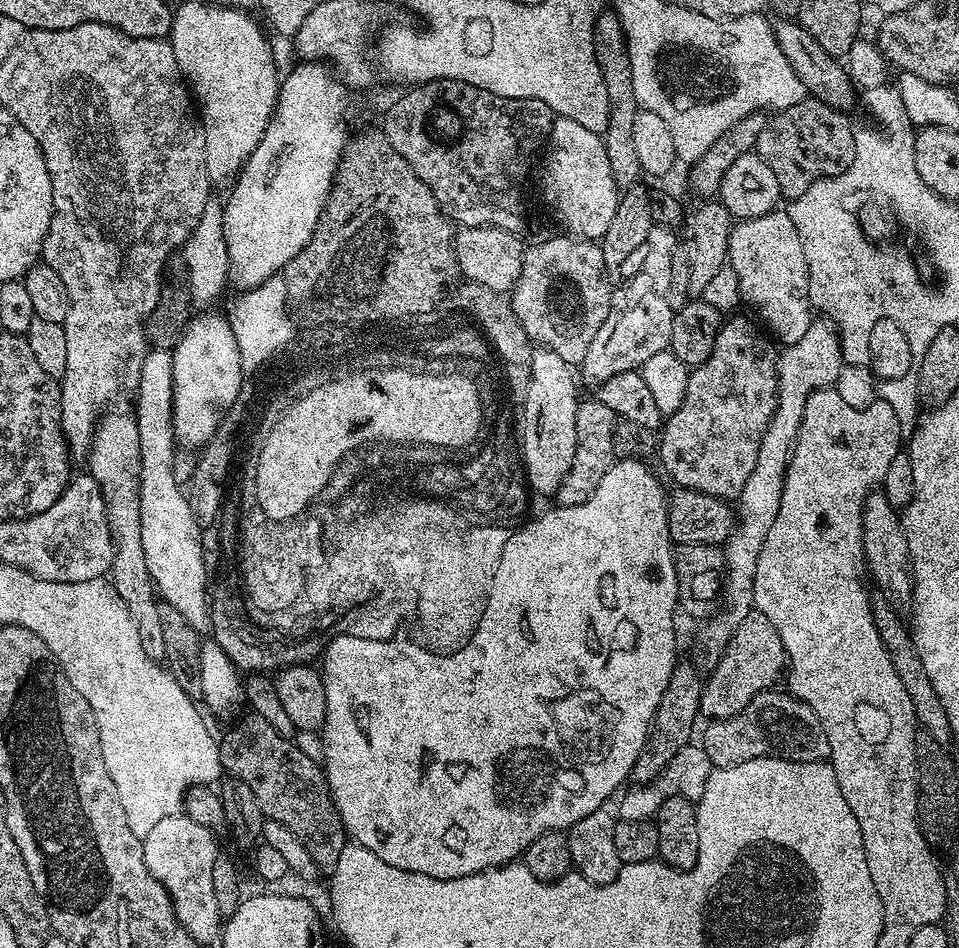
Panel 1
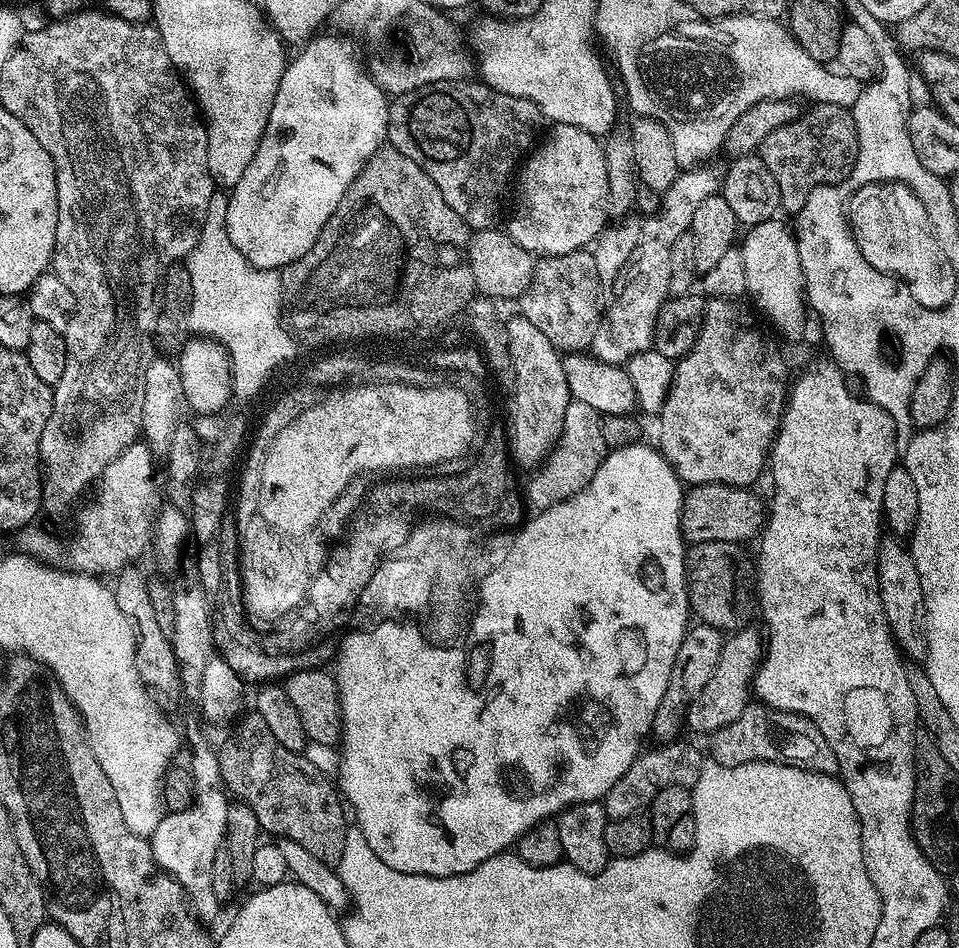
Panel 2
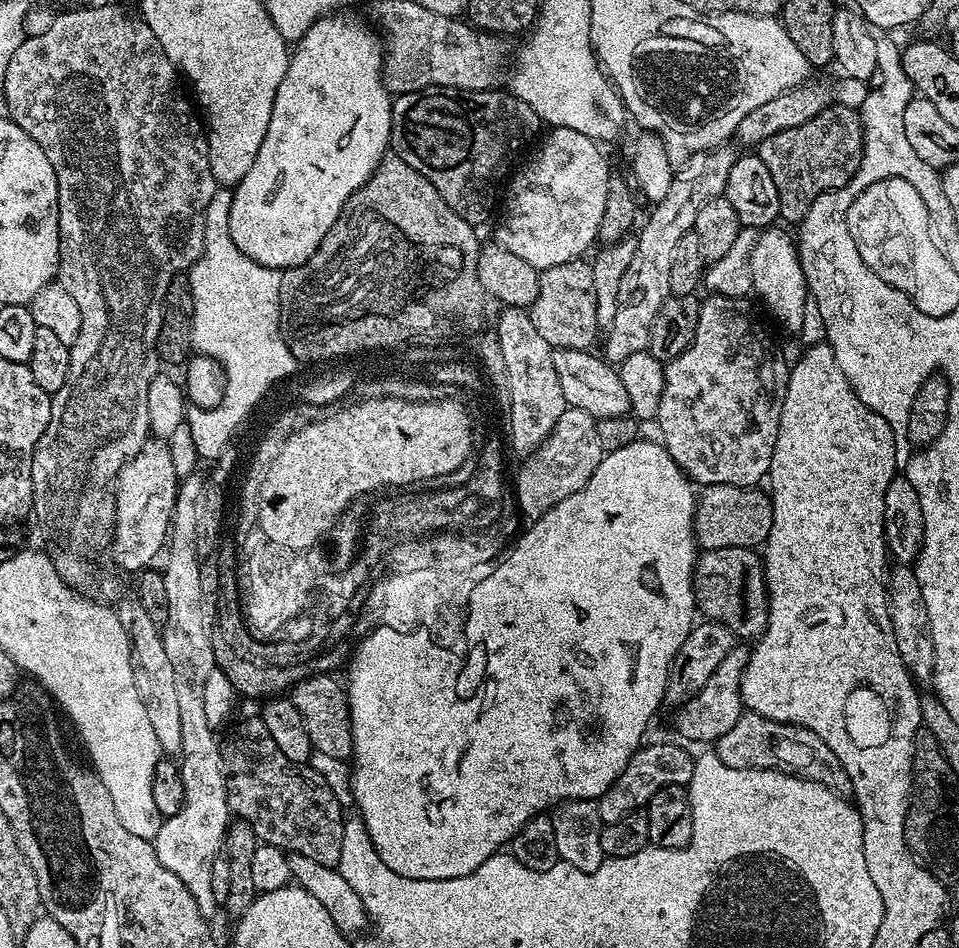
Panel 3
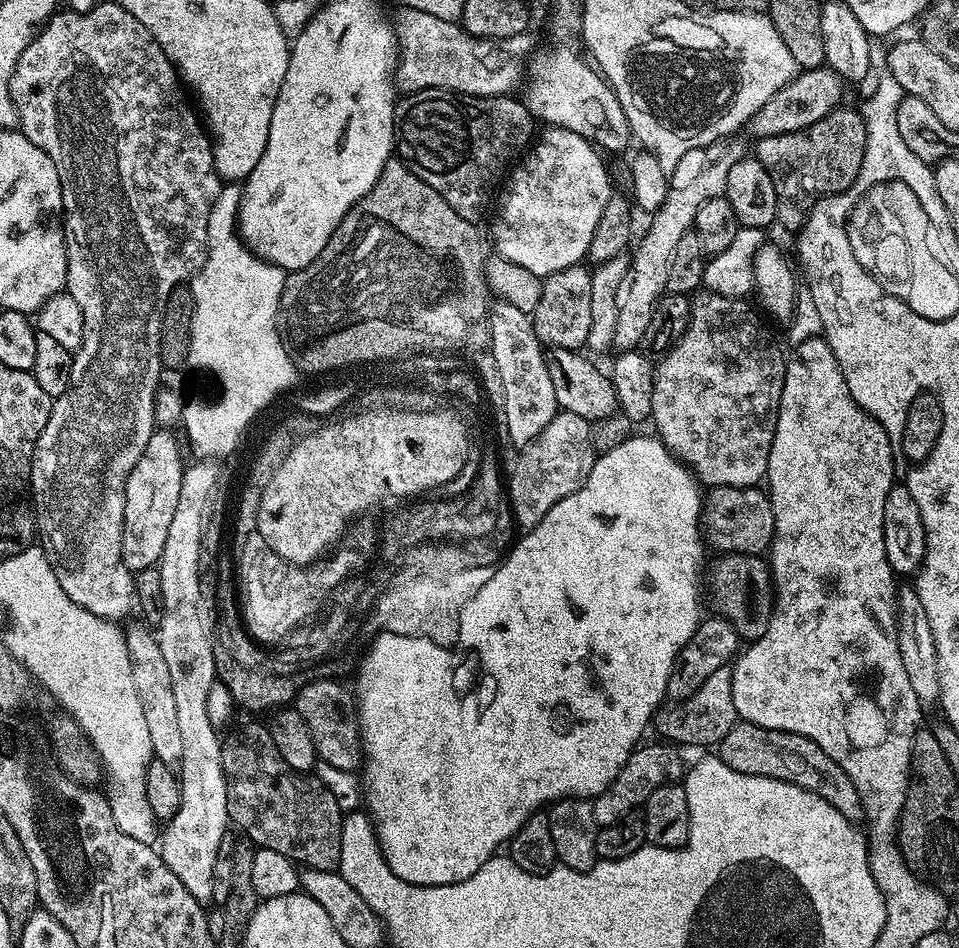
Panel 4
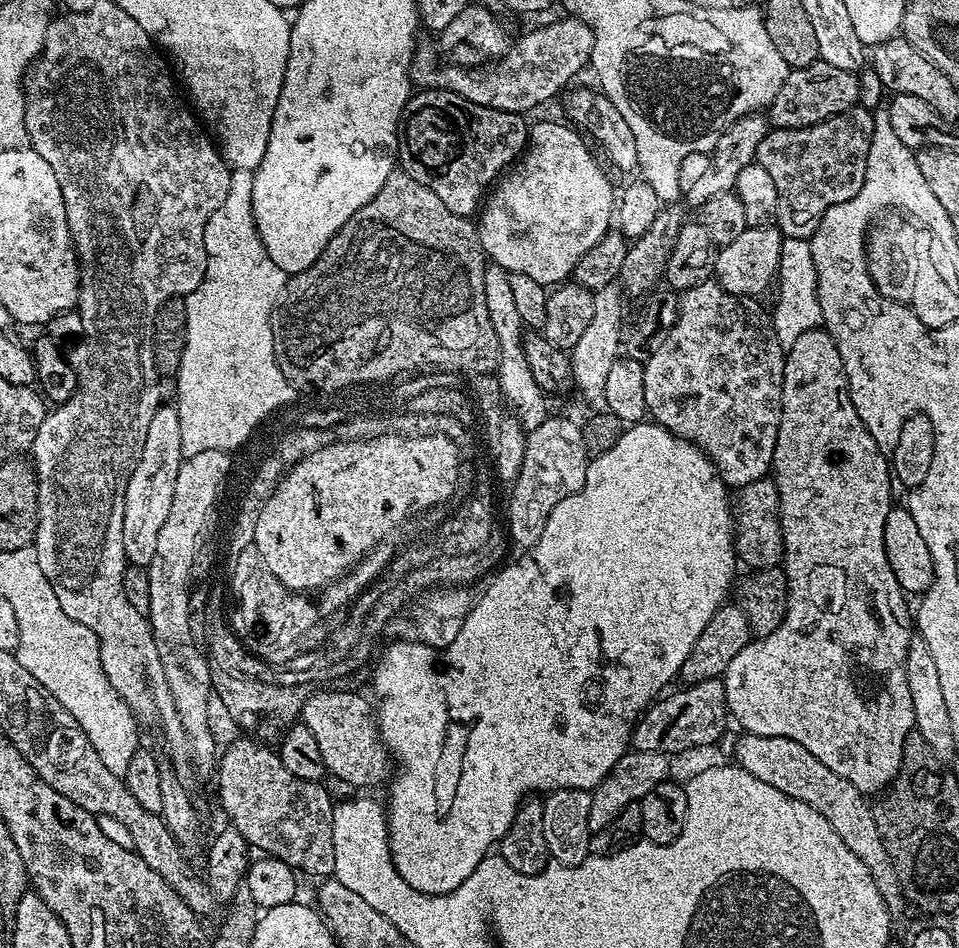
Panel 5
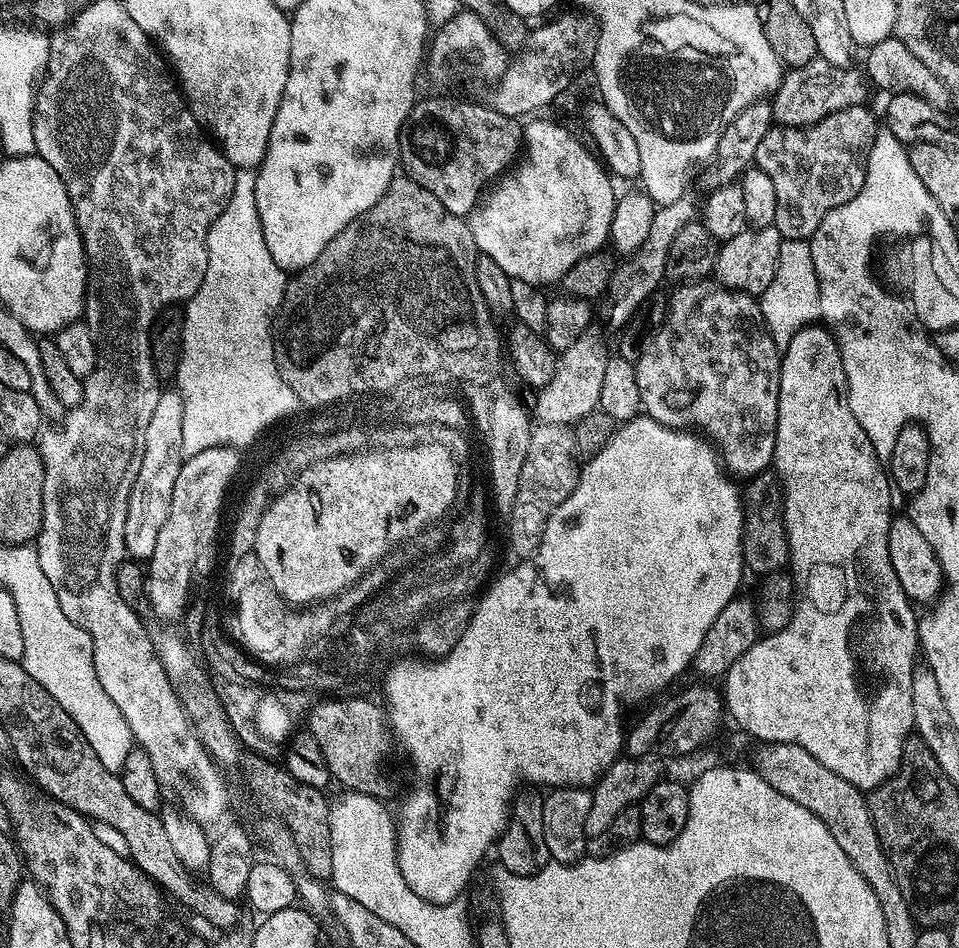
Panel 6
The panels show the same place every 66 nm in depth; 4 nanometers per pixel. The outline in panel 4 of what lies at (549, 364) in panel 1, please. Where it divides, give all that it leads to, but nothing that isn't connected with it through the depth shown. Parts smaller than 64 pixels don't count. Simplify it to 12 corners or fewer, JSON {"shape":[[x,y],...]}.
{"shape":[[493,299],[488,342],[516,446],[558,411],[533,317]]}

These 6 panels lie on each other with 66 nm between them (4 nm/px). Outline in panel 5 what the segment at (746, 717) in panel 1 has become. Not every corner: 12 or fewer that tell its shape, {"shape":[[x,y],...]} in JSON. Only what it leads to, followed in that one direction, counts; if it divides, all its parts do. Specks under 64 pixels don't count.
{"shape":[[740,734],[735,763],[818,810],[906,908],[865,793],[802,742]]}

